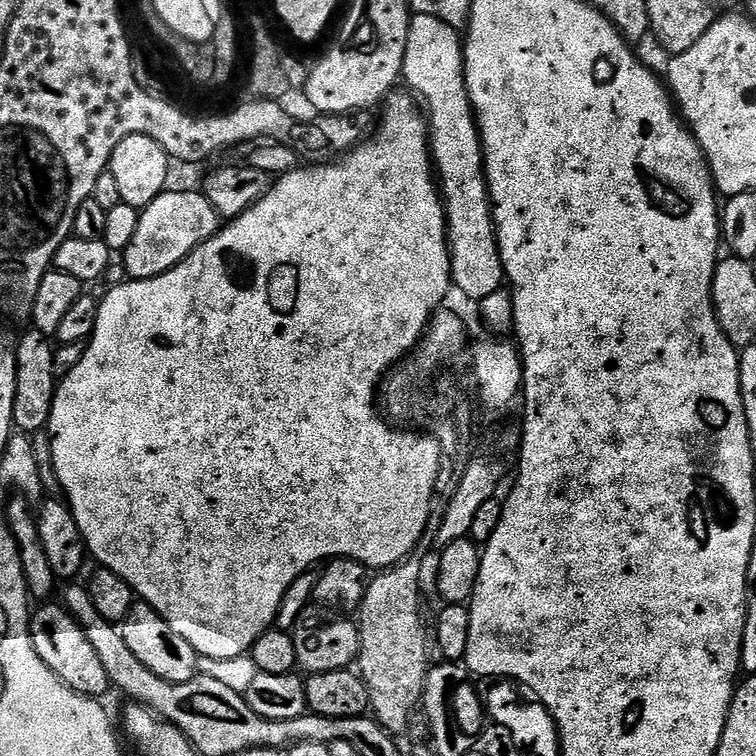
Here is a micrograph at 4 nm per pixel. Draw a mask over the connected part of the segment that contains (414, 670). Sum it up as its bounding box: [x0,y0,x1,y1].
[358,554,430,734]

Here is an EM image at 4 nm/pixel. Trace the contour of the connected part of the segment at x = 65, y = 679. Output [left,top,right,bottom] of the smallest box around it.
[30,602,109,698]

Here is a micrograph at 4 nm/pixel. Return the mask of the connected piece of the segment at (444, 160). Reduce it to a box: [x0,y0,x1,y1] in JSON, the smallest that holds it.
[400,14,506,302]

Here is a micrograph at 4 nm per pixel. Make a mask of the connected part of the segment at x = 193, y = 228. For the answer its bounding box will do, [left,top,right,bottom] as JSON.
[122,190,222,280]

